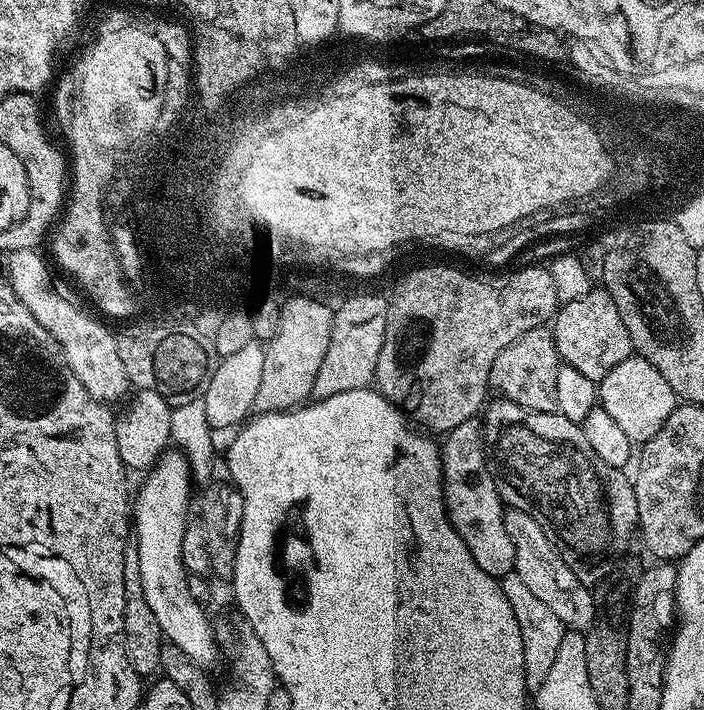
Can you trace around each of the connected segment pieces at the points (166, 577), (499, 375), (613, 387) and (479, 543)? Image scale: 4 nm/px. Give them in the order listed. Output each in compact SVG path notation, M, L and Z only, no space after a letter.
M165 450L144 477L140 493L134 496L134 543L142 574L142 594L154 618L158 618L165 641L178 646L198 666L211 669L216 656L218 660L216 634L210 620L208 624L205 605L190 595L190 574L182 562L182 534L190 519L188 499L194 489L192 468L184 452Z
M541 326L526 330L526 334L510 342L510 346L497 354L494 366L490 366L488 382L493 393L518 406L535 412L554 412L558 408L557 377L561 365L551 327Z
M635 354L618 362L618 366L614 366L614 370L610 370L610 374L598 382L599 407L604 408L610 418L614 418L615 424L625 432L626 438L640 446L654 438L658 430L662 430L662 422L670 418L677 403L678 398L674 390L670 390L670 382L666 382L666 378L662 378L662 374L658 374L658 370L654 370L646 358Z
M479 419L462 422L462 426L454 426L442 440L442 467L444 470L444 508L448 512L448 521L454 530L466 542L474 562L486 570L486 574L503 578L516 567L514 562L514 542L510 542L510 534L506 534L504 514L506 505L498 494L498 486L492 477L492 469L488 466L486 445L484 443L484 429Z

